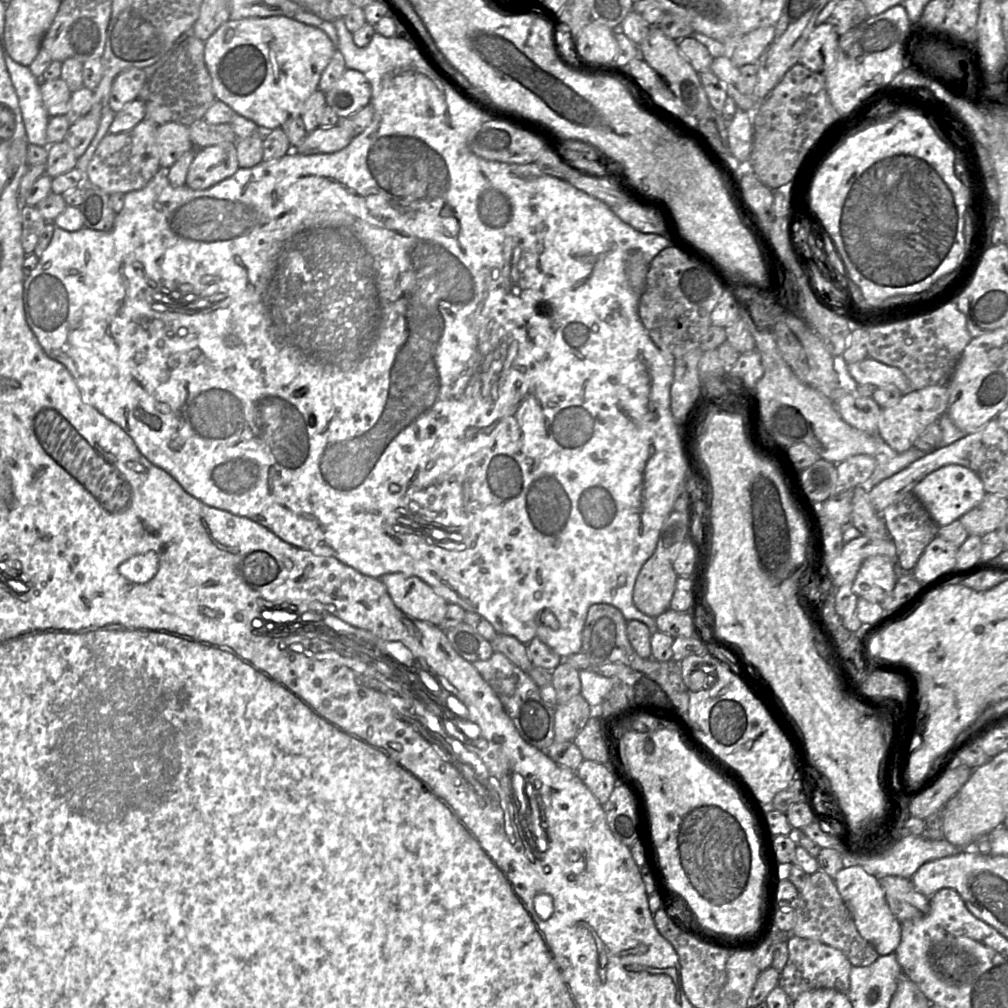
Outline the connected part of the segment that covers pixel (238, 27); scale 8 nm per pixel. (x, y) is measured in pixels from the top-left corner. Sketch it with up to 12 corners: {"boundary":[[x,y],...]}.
{"boundary":[[286,16],[204,42],[215,99],[267,132],[302,115],[334,52]]}

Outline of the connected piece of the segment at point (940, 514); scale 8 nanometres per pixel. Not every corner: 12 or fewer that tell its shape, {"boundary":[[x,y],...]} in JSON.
{"boundary":[[957,464],[931,472],[912,493],[939,527],[986,494]]}

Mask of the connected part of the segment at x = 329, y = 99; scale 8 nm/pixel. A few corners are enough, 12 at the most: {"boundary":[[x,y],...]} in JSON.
{"boundary":[[346,69],[325,92],[326,105],[346,118],[371,102],[363,73]]}

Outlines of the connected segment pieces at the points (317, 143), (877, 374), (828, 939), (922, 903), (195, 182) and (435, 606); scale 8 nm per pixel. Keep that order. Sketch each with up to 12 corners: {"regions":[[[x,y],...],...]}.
{"regions":[[[338,124],[307,133],[293,152],[338,152],[354,137]],[[869,357],[847,365],[857,384],[914,391],[903,372]],[[809,875],[791,934],[840,950],[852,966],[879,954],[834,880]],[[911,880],[878,881],[899,922],[929,913],[929,898]],[[235,143],[196,149],[185,185],[205,190],[238,169]],[[405,573],[379,579],[404,614],[441,625],[448,603]]]}

